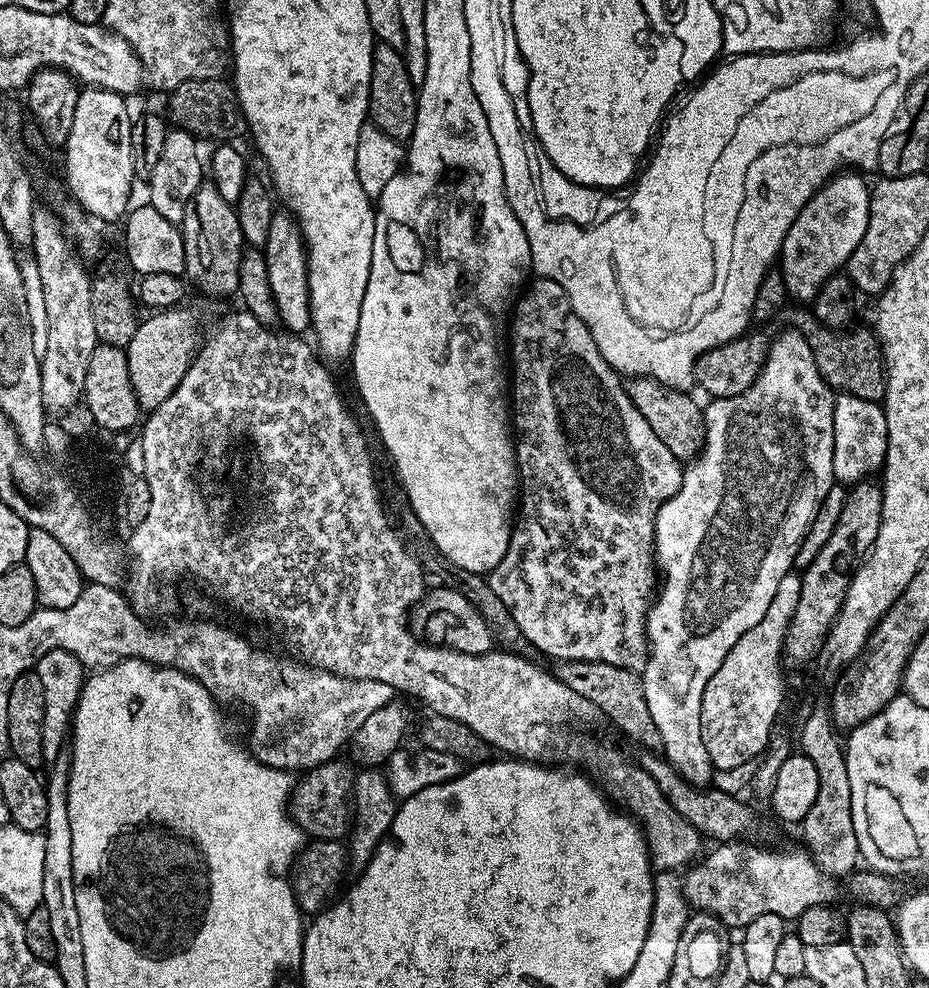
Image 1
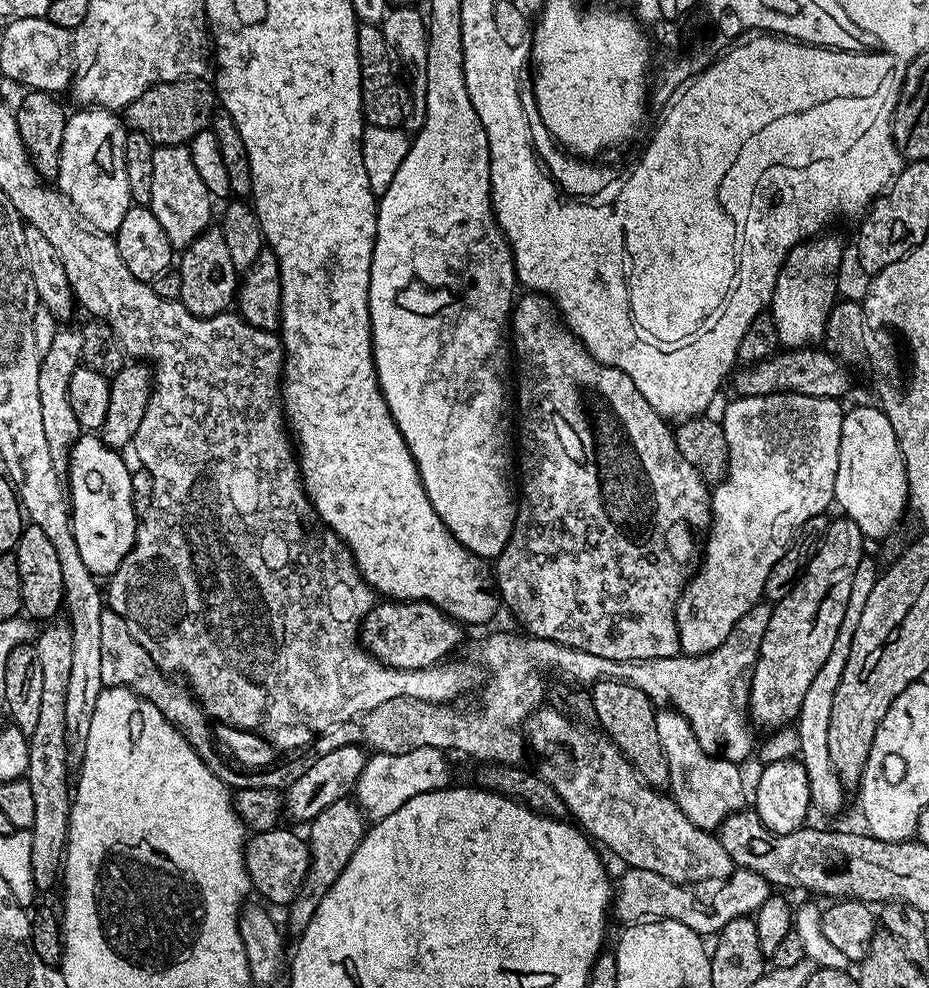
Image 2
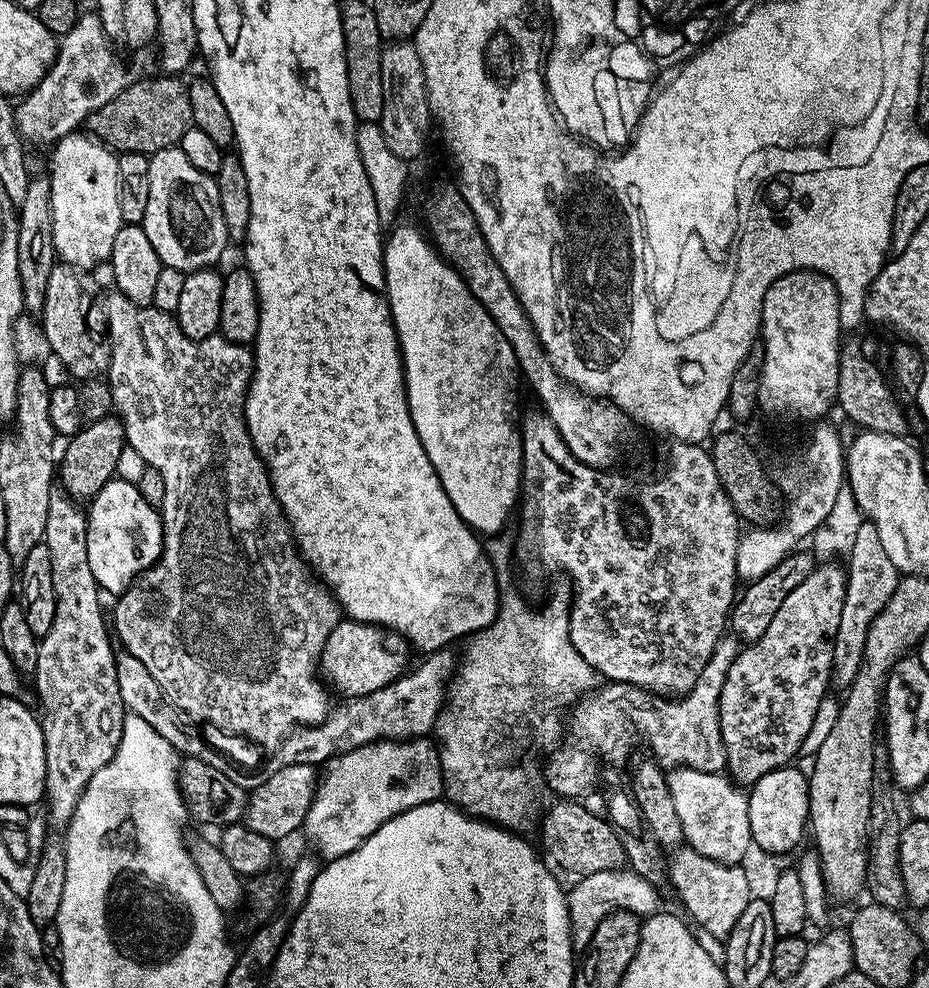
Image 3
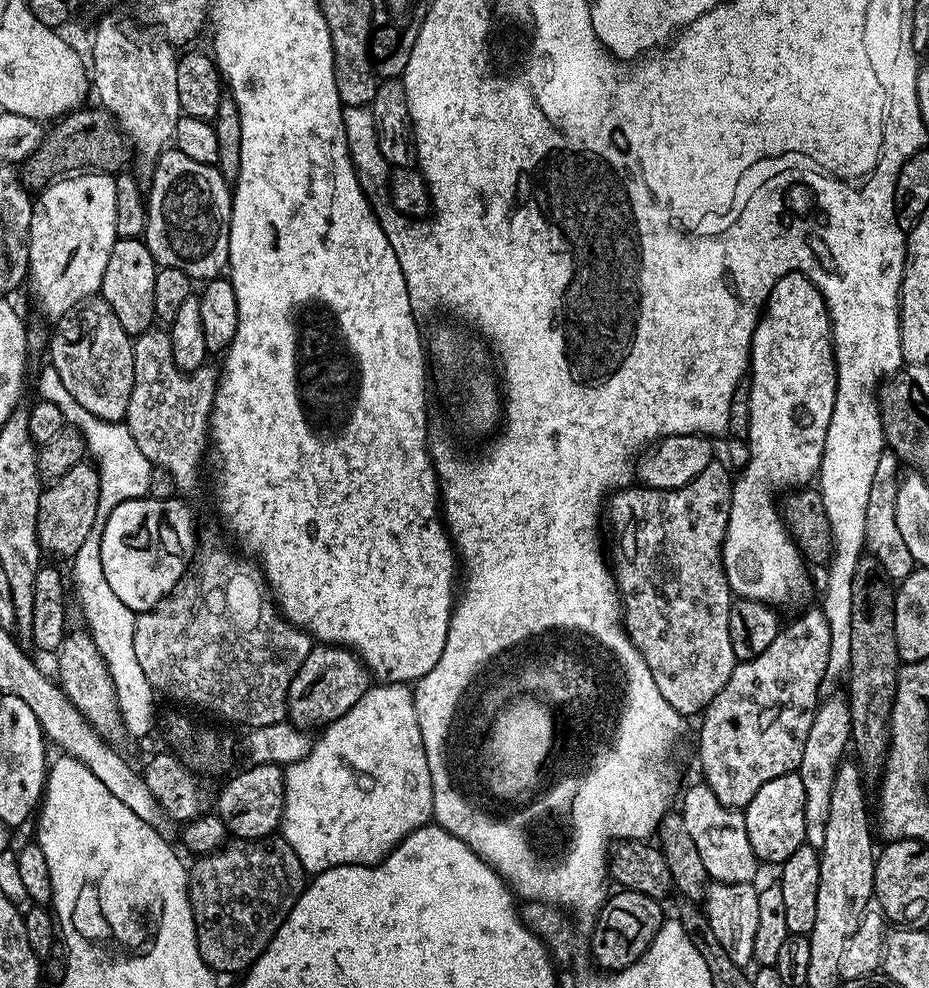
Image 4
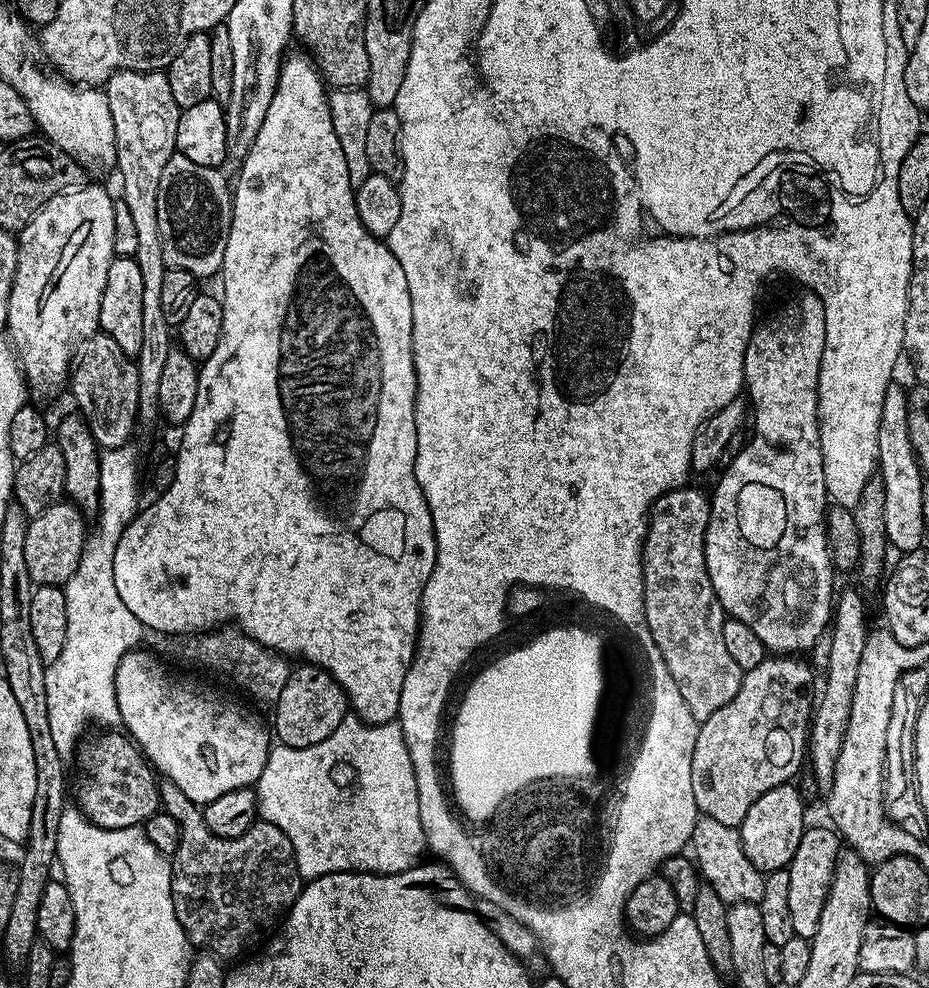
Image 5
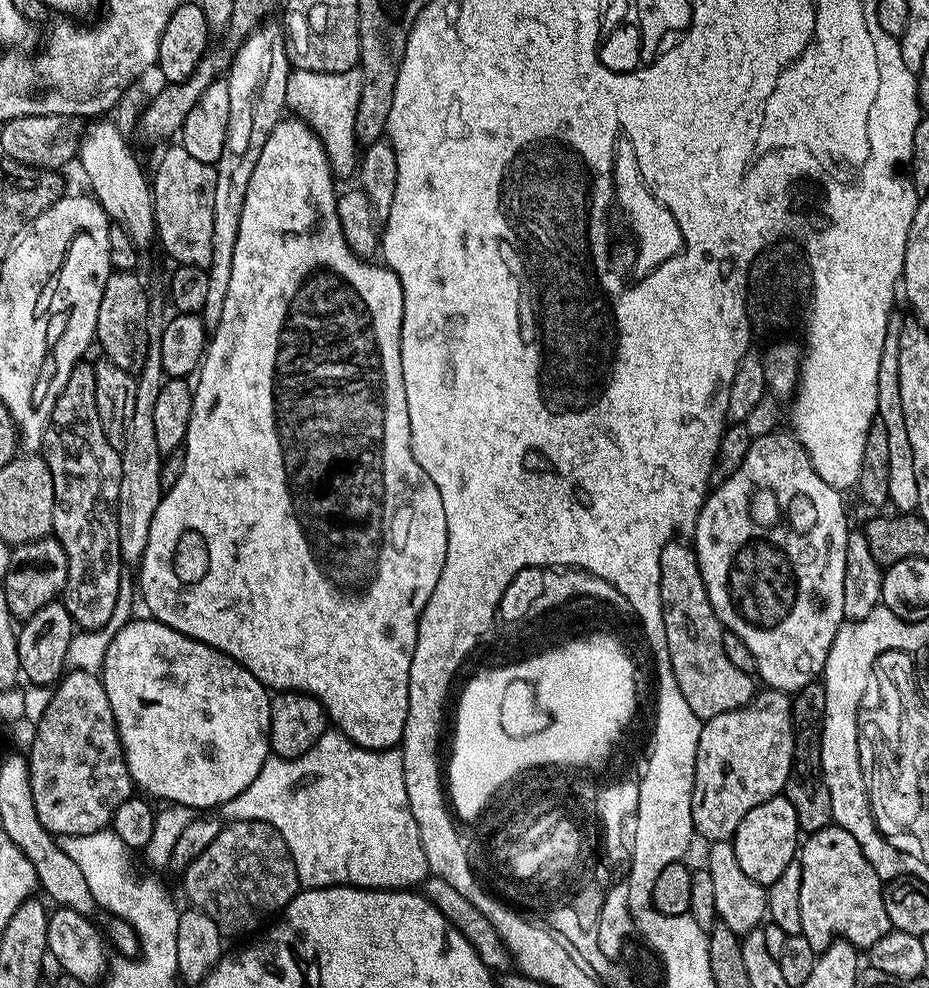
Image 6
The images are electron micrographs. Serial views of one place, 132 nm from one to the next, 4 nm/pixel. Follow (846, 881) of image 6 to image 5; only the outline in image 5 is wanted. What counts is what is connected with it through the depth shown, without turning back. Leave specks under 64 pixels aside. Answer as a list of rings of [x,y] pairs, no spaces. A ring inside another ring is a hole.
[[[805,827],[798,842],[798,850],[794,850],[794,858],[787,866],[790,874],[790,919],[794,925],[794,936],[811,940],[812,935],[818,930],[818,918],[822,918],[822,906],[828,897],[832,875],[841,851],[842,837],[835,828]]]

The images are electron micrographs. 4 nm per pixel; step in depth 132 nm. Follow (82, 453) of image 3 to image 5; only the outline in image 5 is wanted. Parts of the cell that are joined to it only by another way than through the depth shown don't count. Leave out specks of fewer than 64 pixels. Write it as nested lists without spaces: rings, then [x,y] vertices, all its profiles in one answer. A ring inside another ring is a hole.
[[[71,502],[51,504],[42,514],[31,517],[26,530],[26,570],[33,585],[55,584],[64,586],[78,570],[80,559],[84,554],[85,513]]]

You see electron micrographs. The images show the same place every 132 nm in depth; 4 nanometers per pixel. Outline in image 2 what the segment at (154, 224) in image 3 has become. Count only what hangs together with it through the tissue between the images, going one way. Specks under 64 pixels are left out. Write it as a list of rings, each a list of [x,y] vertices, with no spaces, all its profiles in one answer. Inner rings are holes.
[[[179,144],[157,146],[154,150],[154,190],[150,207],[162,230],[166,230],[166,238],[173,249],[183,250],[194,242],[194,238],[209,231],[212,204],[214,198],[206,190],[206,182],[202,182],[198,175],[187,147]]]

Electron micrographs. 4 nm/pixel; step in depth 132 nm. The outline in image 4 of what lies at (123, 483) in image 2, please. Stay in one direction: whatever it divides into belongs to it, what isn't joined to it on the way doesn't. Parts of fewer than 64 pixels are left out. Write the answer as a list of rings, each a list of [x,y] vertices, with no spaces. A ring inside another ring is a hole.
[[[143,498],[122,502],[111,511],[105,522],[105,529],[98,537],[102,572],[106,574],[106,579],[114,593],[118,594],[118,598],[135,614],[150,612],[157,608],[176,589],[178,582],[189,571],[197,548],[198,539],[196,540],[196,528],[192,525],[192,512],[180,501],[180,498],[171,500]]]

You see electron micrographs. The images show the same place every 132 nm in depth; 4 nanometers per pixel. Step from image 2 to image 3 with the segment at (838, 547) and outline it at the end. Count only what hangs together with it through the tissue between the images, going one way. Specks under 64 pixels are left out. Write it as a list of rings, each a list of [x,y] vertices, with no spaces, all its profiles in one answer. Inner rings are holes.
[[[821,563],[808,575],[806,582],[794,586],[794,590],[790,590],[790,594],[786,594],[786,602],[782,602],[782,606],[778,606],[778,614],[774,614],[774,619],[770,621],[770,627],[766,630],[766,634],[762,634],[762,638],[751,641],[747,646],[741,647],[738,658],[734,658],[734,662],[730,666],[730,674],[726,674],[726,682],[722,688],[722,698],[720,699],[722,742],[726,746],[726,758],[728,759],[726,772],[735,783],[741,786],[756,784],[758,778],[770,774],[776,768],[791,765],[795,761],[792,759],[797,759],[800,756],[800,747],[802,746],[802,741],[806,739],[806,734],[810,730],[811,724],[814,722],[814,714],[818,714],[818,706],[822,702],[822,698],[829,695],[834,642],[838,634],[838,622],[842,622],[842,602],[846,598],[846,586],[848,585],[845,573],[841,569],[839,572],[832,564],[835,563]]]

